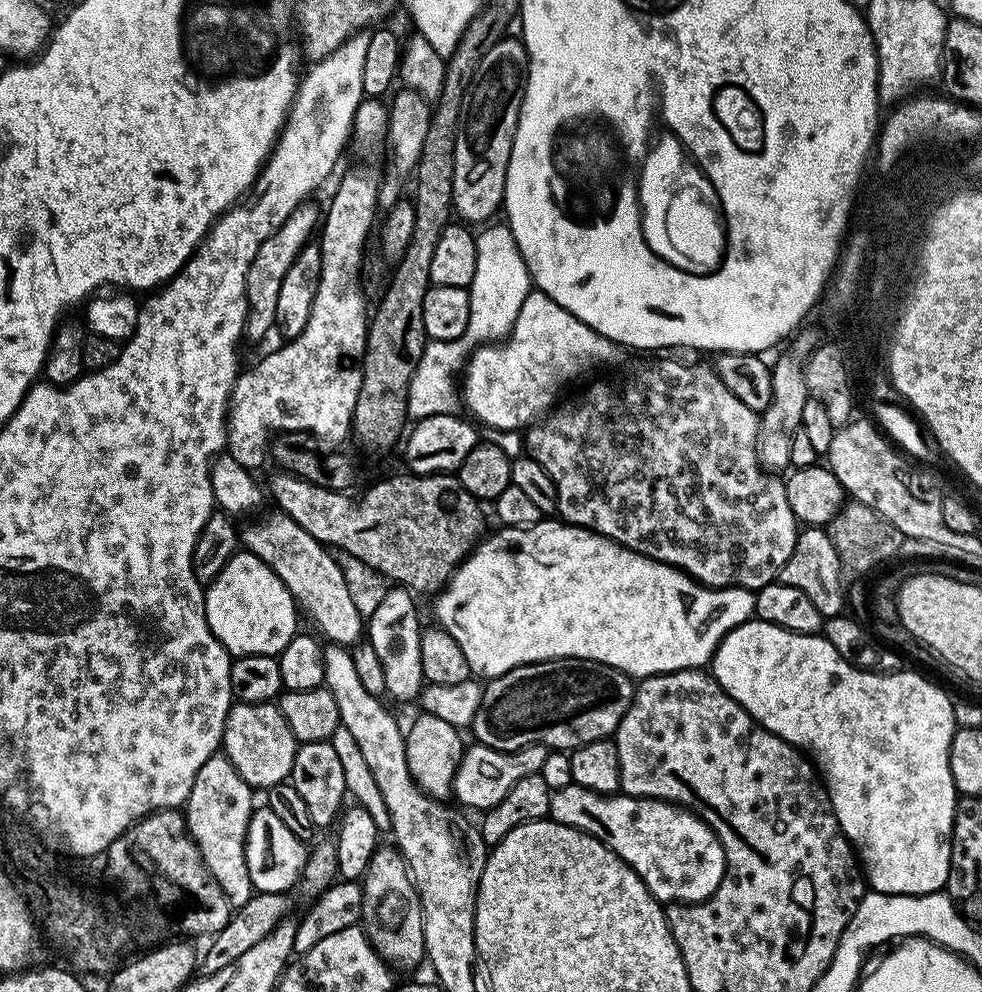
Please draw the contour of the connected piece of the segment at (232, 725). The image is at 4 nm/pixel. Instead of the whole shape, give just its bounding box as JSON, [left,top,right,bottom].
[222,702,297,790]

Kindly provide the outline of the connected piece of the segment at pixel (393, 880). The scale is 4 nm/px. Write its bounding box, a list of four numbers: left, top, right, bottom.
[359,847,425,969]

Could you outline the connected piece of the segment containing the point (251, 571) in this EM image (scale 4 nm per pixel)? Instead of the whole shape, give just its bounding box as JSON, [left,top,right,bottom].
[204,550,298,658]

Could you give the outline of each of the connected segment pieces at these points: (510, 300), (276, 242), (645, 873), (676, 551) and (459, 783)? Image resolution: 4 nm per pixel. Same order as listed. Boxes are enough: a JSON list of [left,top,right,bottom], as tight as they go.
[[408,223,533,421],[244,202,322,340],[548,783,724,904],[522,360,798,590],[452,743,549,809]]

